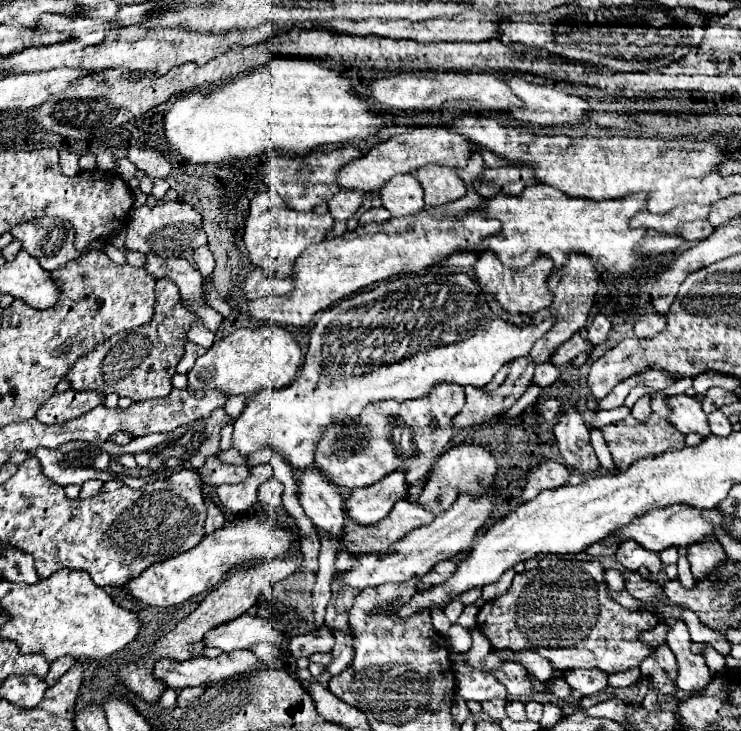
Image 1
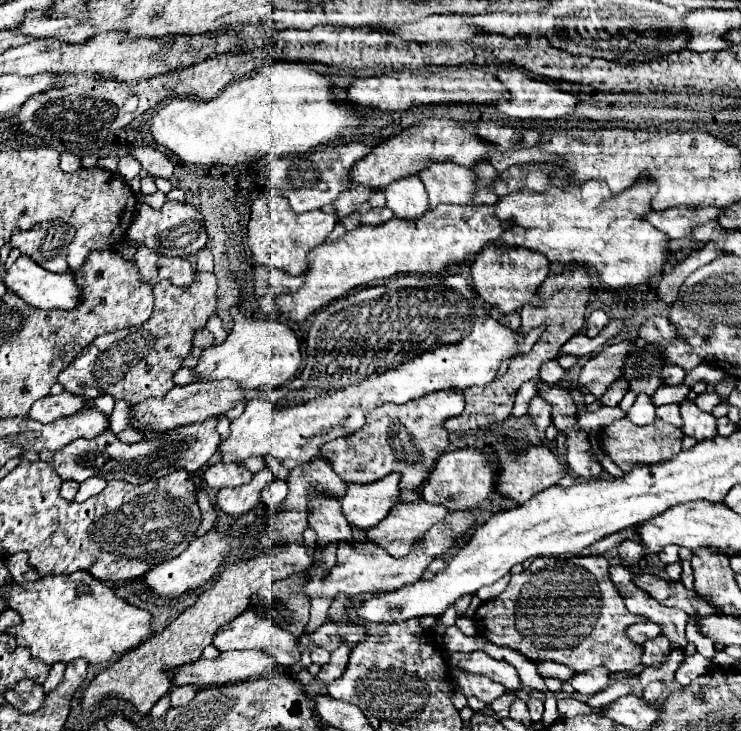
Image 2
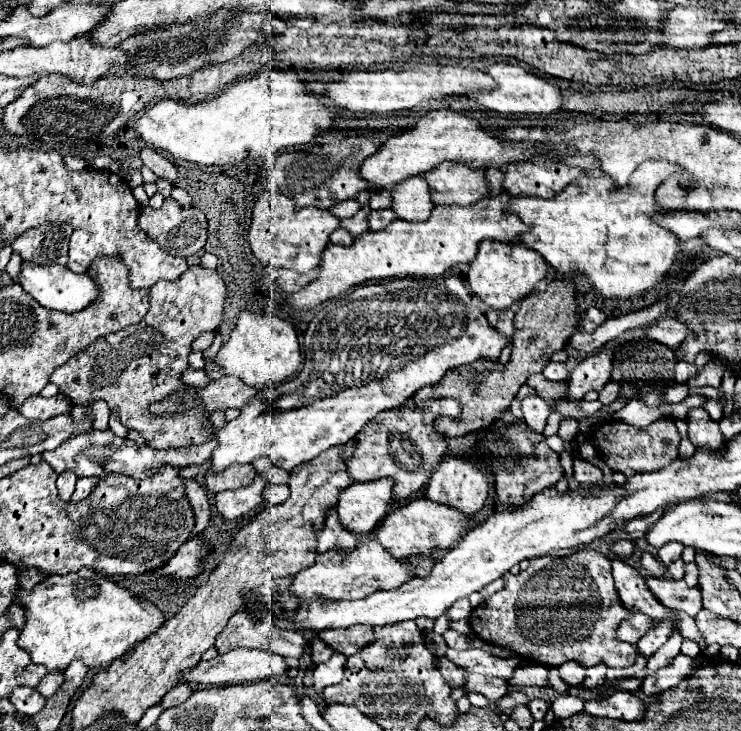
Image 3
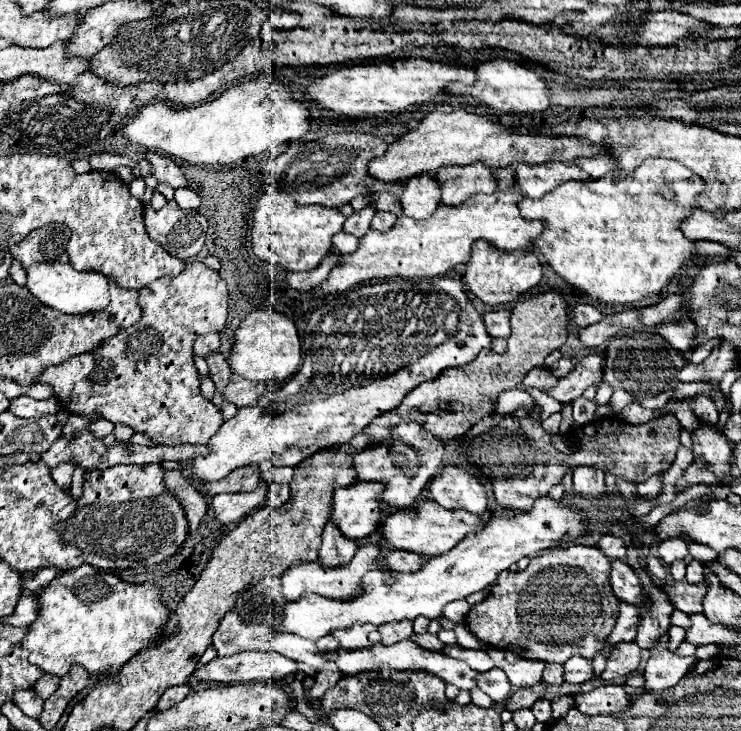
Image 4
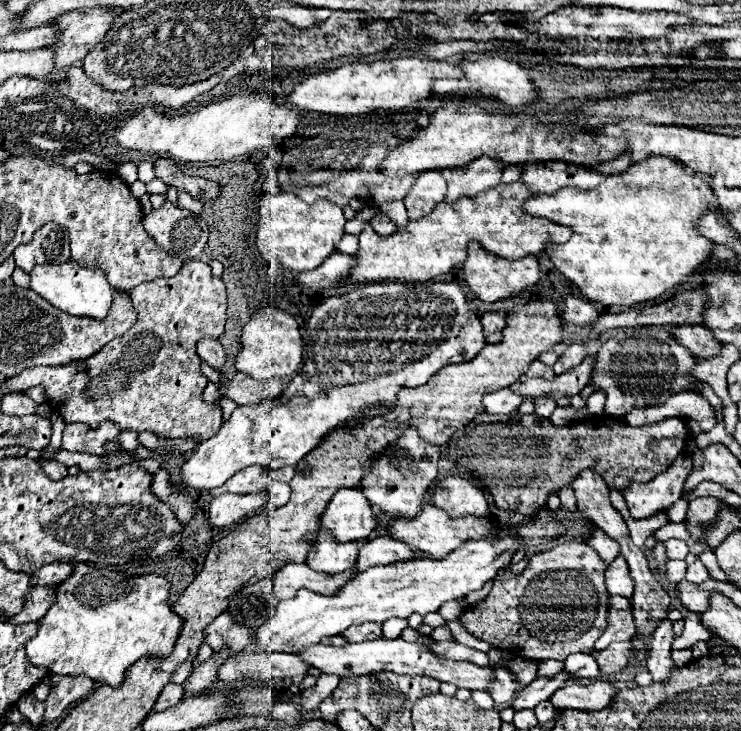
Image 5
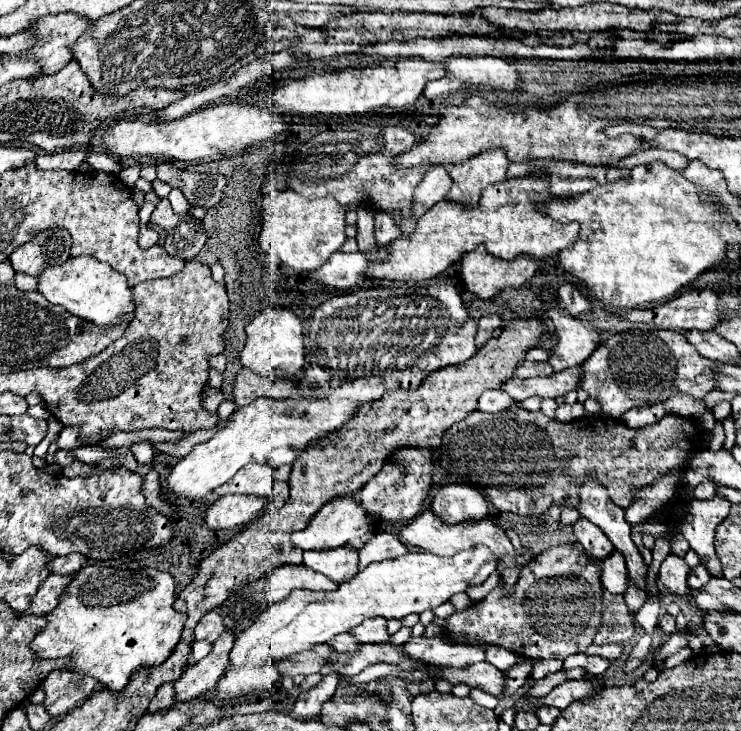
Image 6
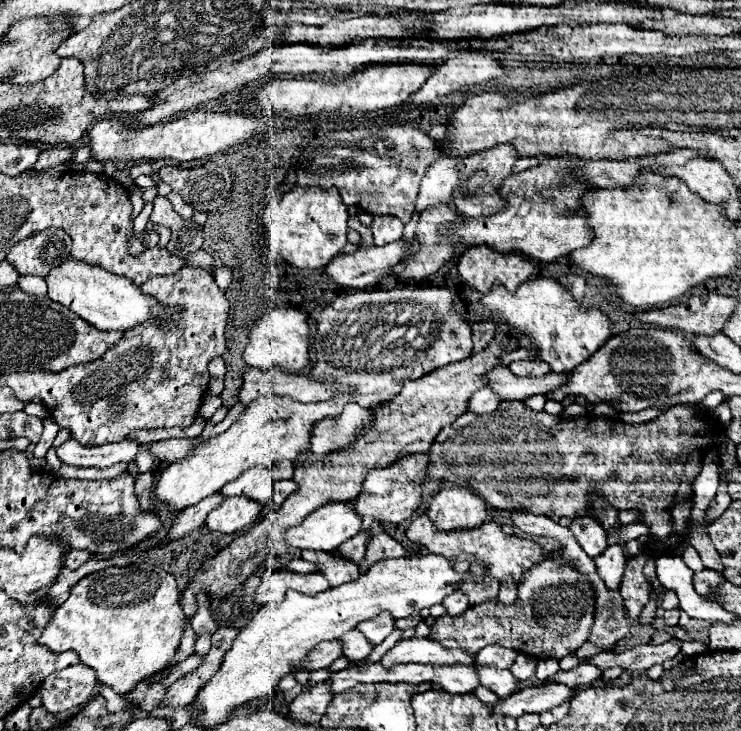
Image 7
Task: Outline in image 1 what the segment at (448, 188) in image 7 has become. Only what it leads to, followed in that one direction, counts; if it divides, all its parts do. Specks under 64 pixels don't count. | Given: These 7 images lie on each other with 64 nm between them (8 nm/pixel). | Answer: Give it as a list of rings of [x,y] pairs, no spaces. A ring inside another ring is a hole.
[[[412,174],[392,176],[392,180],[380,188],[378,196],[392,216],[420,214],[424,210],[424,190]]]

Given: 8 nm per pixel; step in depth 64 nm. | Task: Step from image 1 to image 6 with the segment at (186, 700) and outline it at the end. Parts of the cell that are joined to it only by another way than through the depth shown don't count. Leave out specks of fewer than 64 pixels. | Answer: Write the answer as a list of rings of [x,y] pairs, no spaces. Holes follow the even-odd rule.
[[[168,682],[168,684],[164,684],[164,686],[158,688],[154,700],[150,702],[148,712],[160,712],[160,710],[166,710],[166,708],[174,706],[174,702],[176,702],[176,700],[174,700],[174,688],[172,688],[172,682]]]

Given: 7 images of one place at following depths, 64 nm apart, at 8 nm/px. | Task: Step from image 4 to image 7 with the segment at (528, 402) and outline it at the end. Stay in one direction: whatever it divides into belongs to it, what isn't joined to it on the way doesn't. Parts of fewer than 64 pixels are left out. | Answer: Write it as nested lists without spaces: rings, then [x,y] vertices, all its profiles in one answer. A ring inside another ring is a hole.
[[[482,388],[480,392],[476,392],[470,400],[470,412],[476,412],[476,414],[488,414],[488,412],[494,412],[498,408],[498,404],[502,404],[500,396],[496,396],[496,392],[492,392],[490,388]]]

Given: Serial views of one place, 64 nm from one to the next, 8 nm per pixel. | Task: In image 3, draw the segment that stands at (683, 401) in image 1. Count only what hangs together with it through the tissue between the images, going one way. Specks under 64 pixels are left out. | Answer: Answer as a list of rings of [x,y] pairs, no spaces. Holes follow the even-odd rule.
[[[690,408],[686,416],[688,424],[688,438],[694,442],[696,448],[710,446],[710,448],[724,448],[724,436],[718,428],[718,422],[714,422],[704,408]]]

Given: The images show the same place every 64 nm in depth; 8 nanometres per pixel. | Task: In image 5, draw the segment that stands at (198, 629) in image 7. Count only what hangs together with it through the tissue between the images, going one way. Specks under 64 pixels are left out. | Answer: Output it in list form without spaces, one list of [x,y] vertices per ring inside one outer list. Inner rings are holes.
[[[228,612],[218,616],[208,628],[206,628],[206,644],[212,646],[214,652],[220,648],[228,648],[230,652],[240,652],[244,646],[252,642],[252,632],[254,628],[236,624]]]

